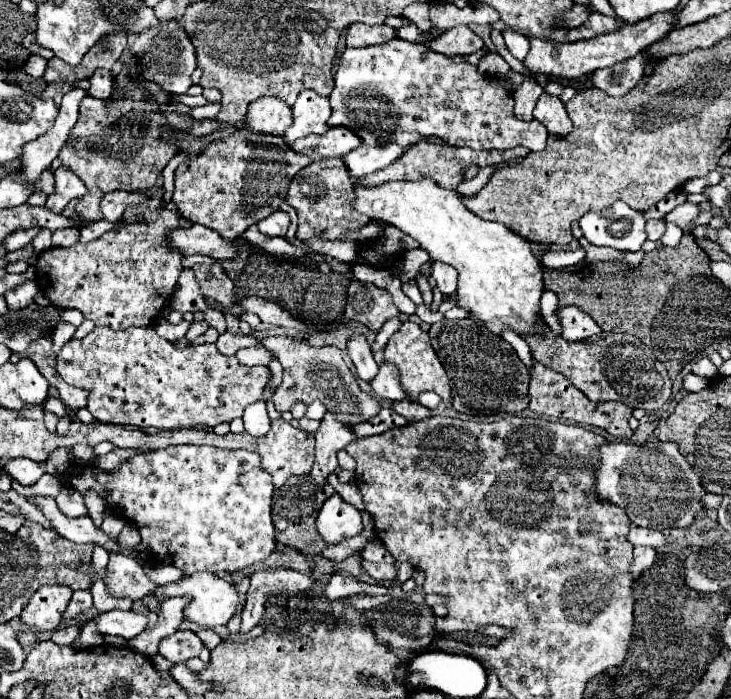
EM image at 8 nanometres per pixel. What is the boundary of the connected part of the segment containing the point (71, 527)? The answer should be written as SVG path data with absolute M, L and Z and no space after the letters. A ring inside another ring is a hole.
M33 498L33 502L37 504L37 508L51 520L53 528L57 530L59 536L77 542L77 544L99 544L103 546L109 554L111 552L121 552L119 550L119 540L117 538L109 538L101 528L97 528L93 524L93 520L89 516L85 518L67 518L59 512L59 508L55 506L55 498Z

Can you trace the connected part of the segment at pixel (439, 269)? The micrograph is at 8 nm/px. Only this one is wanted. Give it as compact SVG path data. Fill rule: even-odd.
M433 262L431 274L437 280L437 288L441 290L443 296L451 296L457 290L457 272L449 264L443 262Z

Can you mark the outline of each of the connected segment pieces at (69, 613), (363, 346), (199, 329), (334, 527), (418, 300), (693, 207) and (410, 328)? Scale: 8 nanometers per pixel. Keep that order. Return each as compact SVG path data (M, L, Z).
M77 590L73 592L73 598L71 602L67 604L67 610L63 614L63 620L73 620L77 618L81 612L89 610L93 606L93 598L91 598L91 592L89 590Z
M353 334L351 340L349 340L349 346L347 346L347 352L355 364L355 370L357 370L357 376L363 380L363 382L371 382L377 372L379 372L379 366L377 362L373 360L373 354L371 354L371 348L365 340L363 334Z
M203 320L201 322L194 321L188 332L185 335L185 339L188 342L193 342L198 336L202 335L209 328L208 323Z
M333 494L319 510L317 530L327 542L339 542L345 536L357 536L363 532L361 514L339 494Z
M403 280L403 292L415 302L415 304L423 304L423 298L421 298L421 292L419 292L419 288L417 288L417 284L415 284L415 280Z
M685 202L685 204L675 206L675 208L665 216L665 222L675 222L681 230L687 230L687 226L695 220L697 214L699 214L699 206L697 206L697 204L691 204L691 202Z
M411 320L401 322L399 330L389 338L389 342L385 346L385 362L391 362L393 366L397 366L397 370L401 374L401 384L411 398L417 398L421 392L431 390L431 392L439 394L441 400L451 400L451 384L445 374L445 368L441 366L441 362L437 360L431 344L429 344L429 334L423 332L415 322L411 322Z

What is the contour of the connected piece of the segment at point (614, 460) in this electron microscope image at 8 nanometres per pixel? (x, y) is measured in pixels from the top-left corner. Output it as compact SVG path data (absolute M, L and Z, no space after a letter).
M605 442L599 448L599 468L593 494L603 502L621 506L627 512L629 522L641 528L685 530L705 512L705 504L701 502L705 494L701 478L681 456L675 442Z

